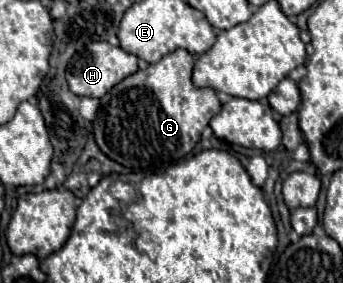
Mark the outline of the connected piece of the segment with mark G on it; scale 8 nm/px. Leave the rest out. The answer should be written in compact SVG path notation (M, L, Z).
M179 48L167 56L163 56L159 62L151 64L145 70L137 70L135 74L121 80L117 86L113 86L103 98L101 108L97 112L97 118L93 120L93 134L97 146L115 162L129 166L133 172L141 174L161 174L171 164L177 164L183 160L199 142L203 128L209 124L209 120L221 110L221 102L217 98L217 92L213 88L195 88L191 82L195 58L187 50Z

